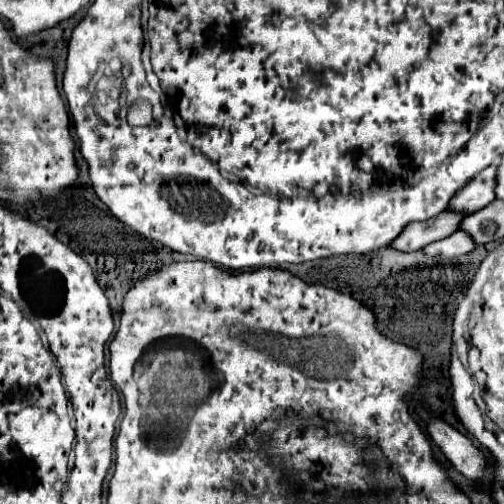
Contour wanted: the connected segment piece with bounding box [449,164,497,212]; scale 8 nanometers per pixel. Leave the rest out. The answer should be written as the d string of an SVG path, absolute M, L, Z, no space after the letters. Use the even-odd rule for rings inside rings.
M497 164L487 166L479 172L459 194L451 200L451 208L461 208L465 212L475 212L485 208L489 202L495 200L495 186L497 186Z

